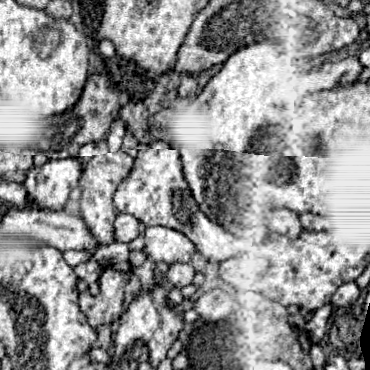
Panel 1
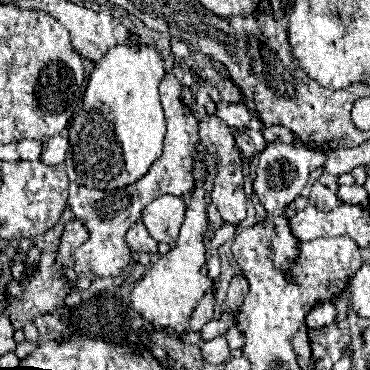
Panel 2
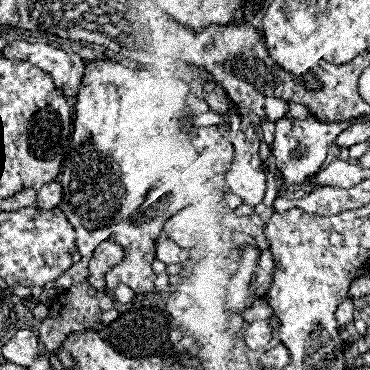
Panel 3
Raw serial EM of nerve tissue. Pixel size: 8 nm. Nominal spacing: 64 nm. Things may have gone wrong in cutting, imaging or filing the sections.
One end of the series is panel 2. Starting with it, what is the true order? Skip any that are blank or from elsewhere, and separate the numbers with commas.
2, 3, 1

